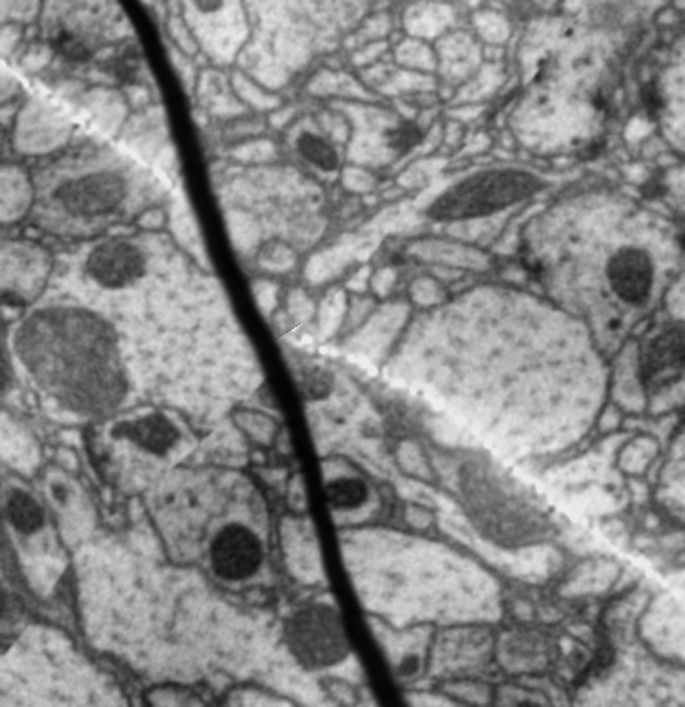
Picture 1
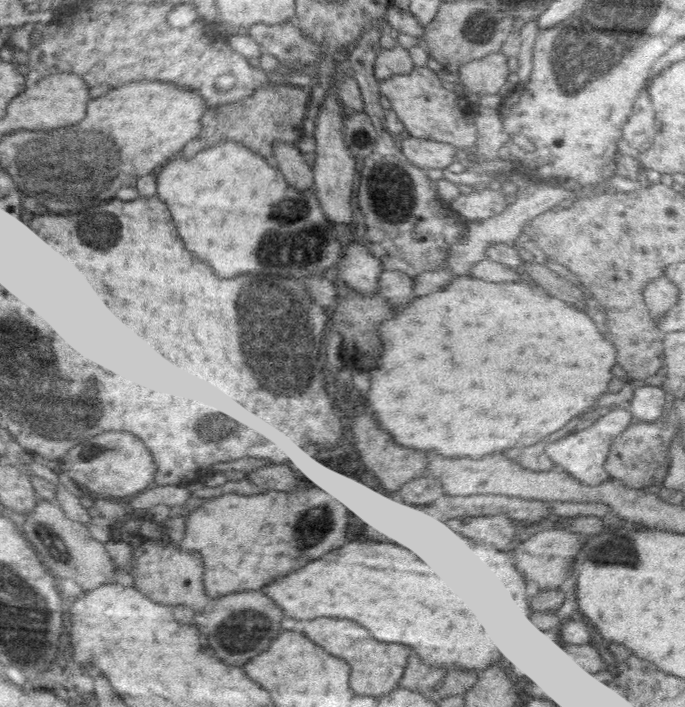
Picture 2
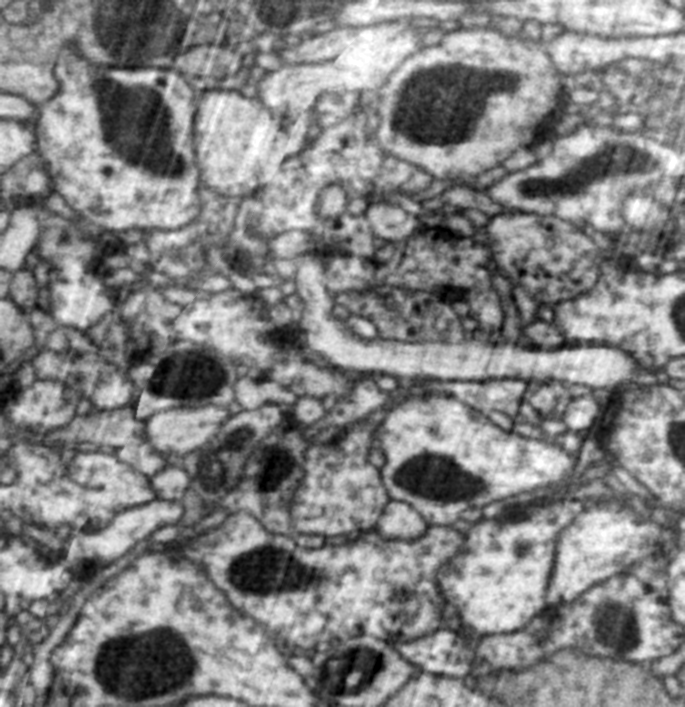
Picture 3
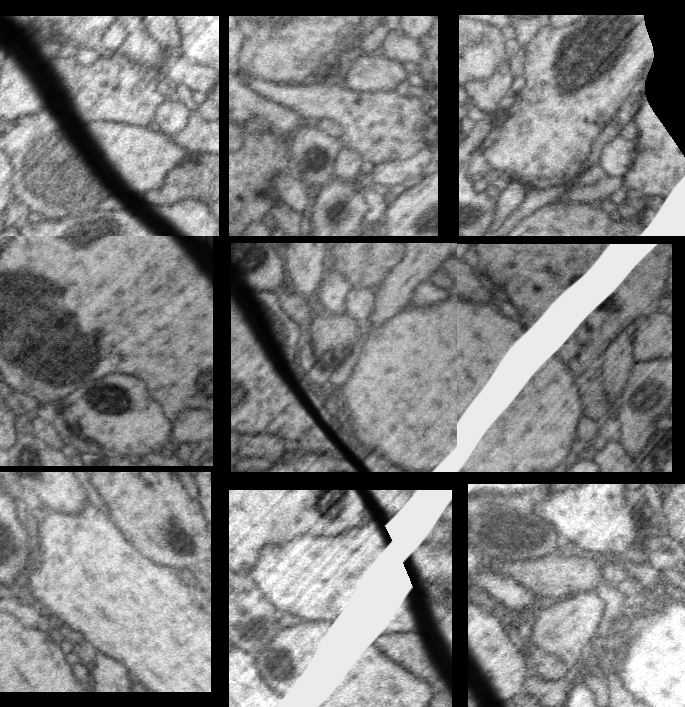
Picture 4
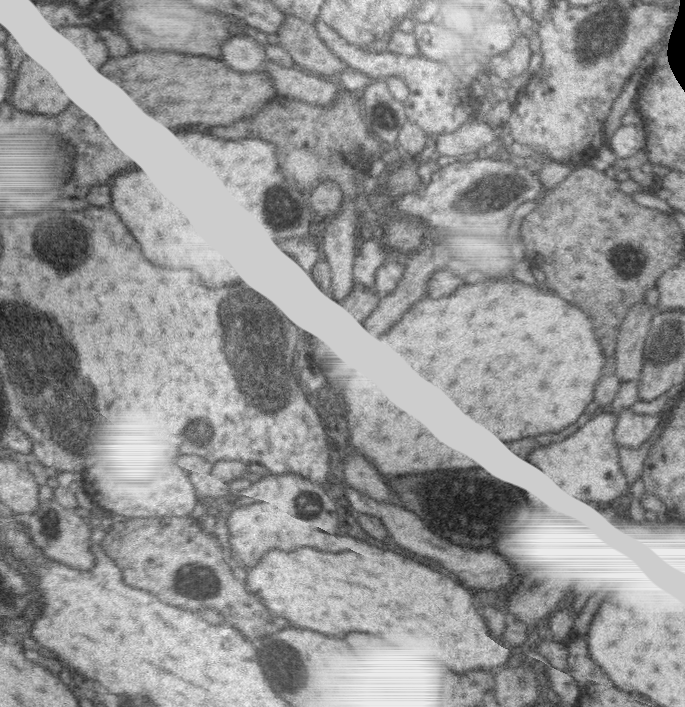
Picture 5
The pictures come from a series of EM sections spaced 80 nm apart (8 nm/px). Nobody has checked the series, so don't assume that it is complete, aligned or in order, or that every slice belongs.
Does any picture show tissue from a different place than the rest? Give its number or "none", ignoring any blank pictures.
3

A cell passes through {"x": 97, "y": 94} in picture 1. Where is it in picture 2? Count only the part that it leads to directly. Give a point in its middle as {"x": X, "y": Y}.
{"x": 58, "y": 102}

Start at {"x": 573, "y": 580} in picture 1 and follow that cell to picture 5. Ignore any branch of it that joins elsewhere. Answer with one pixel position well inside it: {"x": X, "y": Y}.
{"x": 540, "y": 591}

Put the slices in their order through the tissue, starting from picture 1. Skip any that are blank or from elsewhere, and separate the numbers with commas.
1, 5, 4, 2

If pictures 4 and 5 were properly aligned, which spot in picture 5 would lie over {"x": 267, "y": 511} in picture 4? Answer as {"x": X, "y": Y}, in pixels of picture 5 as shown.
{"x": 271, "y": 527}

